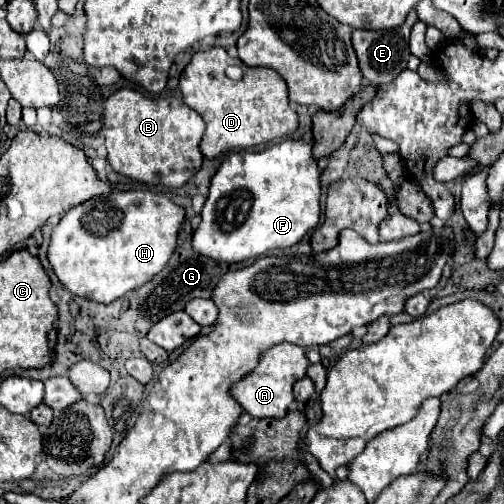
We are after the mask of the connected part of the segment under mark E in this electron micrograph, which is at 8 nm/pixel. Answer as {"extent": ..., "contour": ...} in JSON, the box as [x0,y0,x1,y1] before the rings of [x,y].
{"extent":[352,10,418,86],"contour":[[[412,10],[412,12],[408,12],[406,22],[396,30],[376,30],[376,32],[372,32],[372,30],[354,30],[352,44],[354,44],[356,56],[358,56],[358,62],[360,62],[360,70],[362,70],[362,76],[366,78],[366,82],[370,82],[372,86],[386,84],[386,82],[394,80],[394,76],[398,76],[406,68],[408,58],[410,58],[410,48],[408,48],[410,28],[416,20],[418,20],[418,16]]]}

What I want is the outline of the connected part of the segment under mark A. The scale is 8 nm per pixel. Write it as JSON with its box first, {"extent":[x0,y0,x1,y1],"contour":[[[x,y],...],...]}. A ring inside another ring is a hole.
{"extent":[230,344,308,418],"contour":[[[276,344],[260,354],[260,360],[252,372],[244,376],[244,380],[238,384],[232,384],[230,396],[242,406],[244,412],[248,412],[252,418],[282,418],[288,412],[288,406],[294,402],[292,386],[296,380],[306,376],[308,368],[306,350],[294,344]]]}

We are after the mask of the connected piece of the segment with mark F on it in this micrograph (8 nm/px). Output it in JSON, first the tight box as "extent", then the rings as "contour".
{"extent":[192,140,320,264],"contour":[[[284,140],[258,152],[230,152],[212,176],[200,224],[192,232],[192,248],[202,256],[226,264],[240,264],[276,248],[290,248],[318,226],[320,220],[320,168],[312,152],[312,140]]]}

